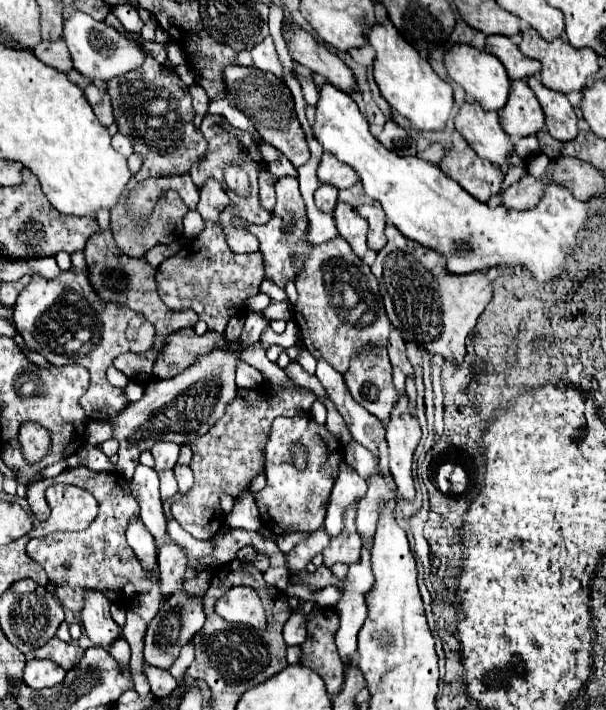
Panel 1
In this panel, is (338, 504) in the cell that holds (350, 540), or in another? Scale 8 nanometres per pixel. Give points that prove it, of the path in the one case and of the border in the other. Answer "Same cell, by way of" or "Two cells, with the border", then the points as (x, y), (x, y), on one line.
Two cells, with the border (331, 538), (340, 535), (344, 522), (344, 513), (351, 506), (356, 505)

